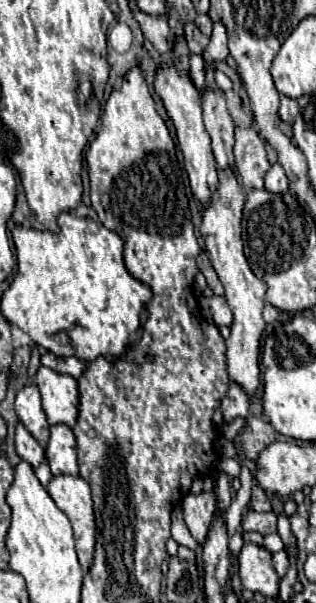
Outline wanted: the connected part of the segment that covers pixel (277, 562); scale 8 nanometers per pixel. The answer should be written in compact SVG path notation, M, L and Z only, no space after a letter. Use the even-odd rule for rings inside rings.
M287 551L275 553L273 555L273 565L275 565L275 571L283 577L287 573L287 569L289 569L289 555L287 555Z

